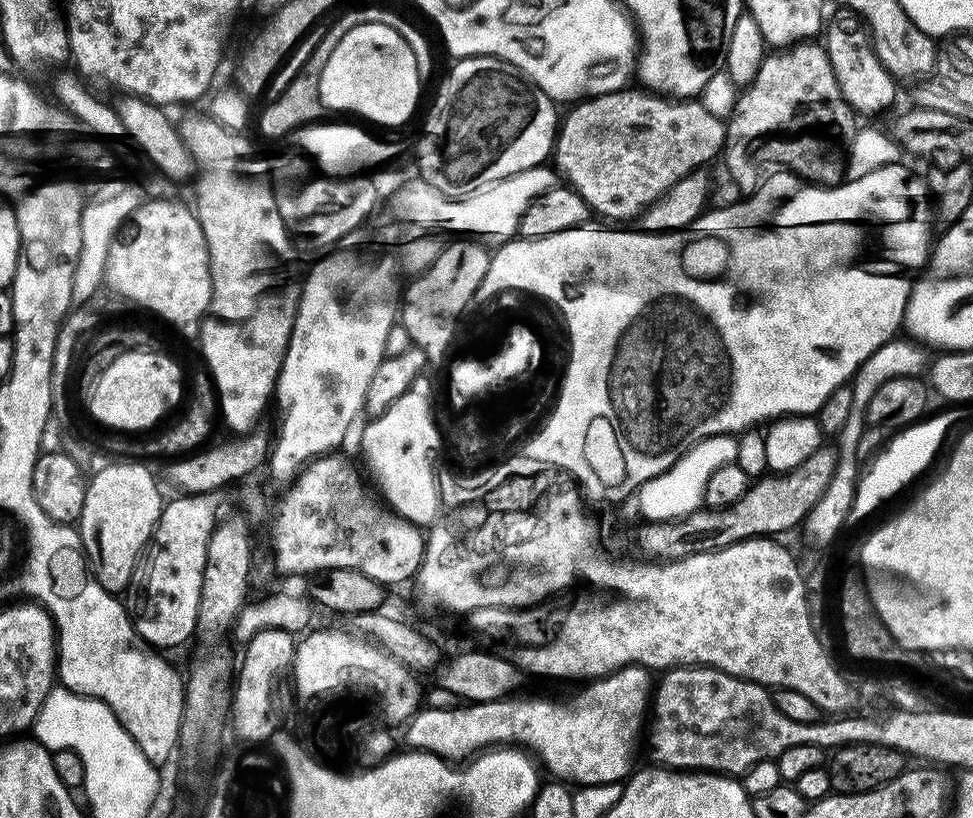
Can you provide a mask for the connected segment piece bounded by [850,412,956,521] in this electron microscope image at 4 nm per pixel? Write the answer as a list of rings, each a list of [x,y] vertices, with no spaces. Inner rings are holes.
[[[940,412],[937,416],[929,415],[919,422],[897,431],[896,436],[883,445],[882,451],[871,461],[872,469],[868,477],[859,481],[856,497],[852,500],[851,519],[864,520],[883,500],[891,498],[895,492],[900,492],[932,459],[944,440],[944,432],[948,432],[955,422],[956,416],[952,412]]]

